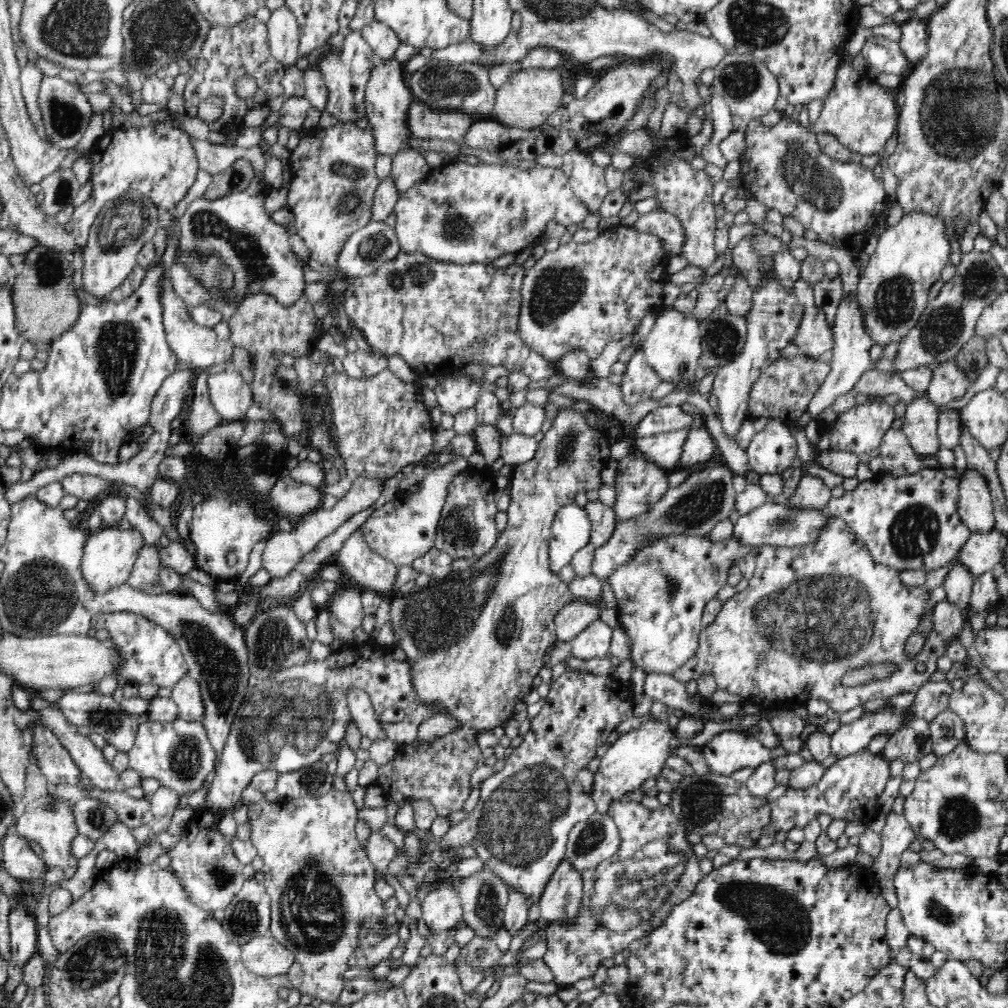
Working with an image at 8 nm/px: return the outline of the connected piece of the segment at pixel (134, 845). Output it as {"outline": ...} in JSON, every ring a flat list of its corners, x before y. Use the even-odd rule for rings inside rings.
{"outline":[[117,819,114,826,108,828,108,832,104,832,103,836,96,841,94,854,106,849,115,852,118,858,130,859,135,858,140,848,141,844,132,836,132,830]]}

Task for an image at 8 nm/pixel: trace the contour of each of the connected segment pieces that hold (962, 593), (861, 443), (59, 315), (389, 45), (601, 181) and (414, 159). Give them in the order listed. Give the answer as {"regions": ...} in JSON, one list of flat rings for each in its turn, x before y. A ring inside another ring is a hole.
{"regions":[[[961,564,950,566,944,582,947,600,968,614,975,577]],[[880,399,852,407,850,410,839,414,833,425,823,428,829,436,829,448,831,450,851,452,858,457,862,464,868,464,870,460,880,454,882,436,890,430,895,418,894,408]],[[36,244,25,253,23,271,15,276,12,289,12,306,16,315,16,327,26,341,51,343,68,332,80,314,80,300,76,295,72,275,75,268,54,248]],[[372,20,361,30,364,40,372,47,377,60,392,60,402,43,397,34,386,24]],[[574,149,570,155,572,171,569,183,572,190,590,213,598,213,604,196,608,194,604,169,594,163,588,150]],[[408,148,394,156,391,164,391,179,395,182,399,196,413,187,420,178,431,170,428,158,424,158,416,149]]]}

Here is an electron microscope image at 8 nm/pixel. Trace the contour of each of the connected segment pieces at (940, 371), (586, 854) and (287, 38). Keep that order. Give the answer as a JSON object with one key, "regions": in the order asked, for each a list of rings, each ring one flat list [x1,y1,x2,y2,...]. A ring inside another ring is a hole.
{"regions":[[[953,360,936,364,930,371,932,380,926,395,938,408,962,396,972,386,971,380,966,378]],[[596,812,587,820,580,821,569,834,565,858,569,860,578,872,582,873,586,868,593,868,604,859,612,856,619,850,621,839,618,827,614,819,606,812]],[[286,6,271,12,267,21,271,56,283,67,290,68,298,60,300,31,295,14]]]}

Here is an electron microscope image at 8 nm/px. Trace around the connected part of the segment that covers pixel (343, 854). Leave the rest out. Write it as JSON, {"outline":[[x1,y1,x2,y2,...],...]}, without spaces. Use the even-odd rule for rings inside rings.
{"outline":[[334,787,330,789,324,796,319,797,298,797,295,799,277,799,273,802,262,798,254,804,248,804,248,821,251,828,251,842,257,850,257,856,263,860,264,873,263,885,265,886,268,896,271,898,271,922,269,926,269,934,274,937,280,944,286,945,288,949,291,949,294,955,294,962,291,964,289,971,287,972,288,978,292,981,294,987,296,987,301,994,308,994,312,998,318,998,322,1002,336,1002,340,993,344,988,344,980,342,975,348,968,348,958,352,956,352,953,357,950,359,940,362,934,366,931,367,927,374,923,386,922,386,913,384,912,383,900,376,894,375,882,376,877,374,873,376,869,373,868,373,864,369,861,366,852,359,844,357,840,357,834,354,831,355,824,358,820,358,811,352,800,352,792,340,791]]}

